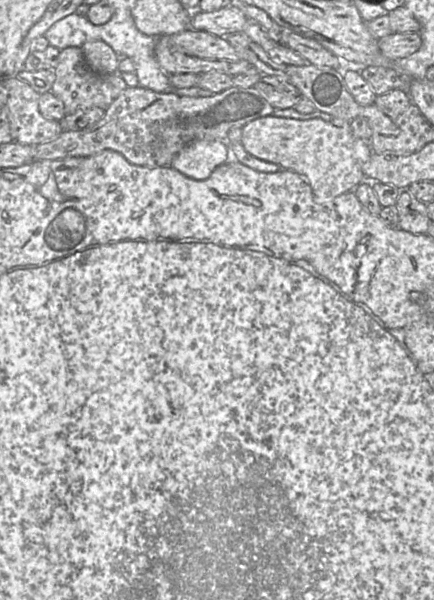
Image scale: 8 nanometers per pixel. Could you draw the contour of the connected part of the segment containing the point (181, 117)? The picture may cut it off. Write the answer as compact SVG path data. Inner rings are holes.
M141 86L127 87L106 109L105 115L94 126L77 131L63 131L57 138L34 146L34 160L59 160L69 157L90 157L104 150L122 154L130 163L146 167L170 166L172 160L188 145L200 140L225 140L233 128L272 115L274 107L255 88L232 86L209 97L180 96L159 93Z

